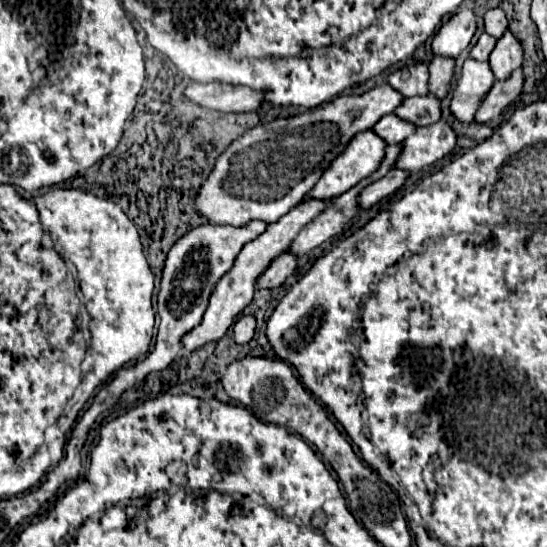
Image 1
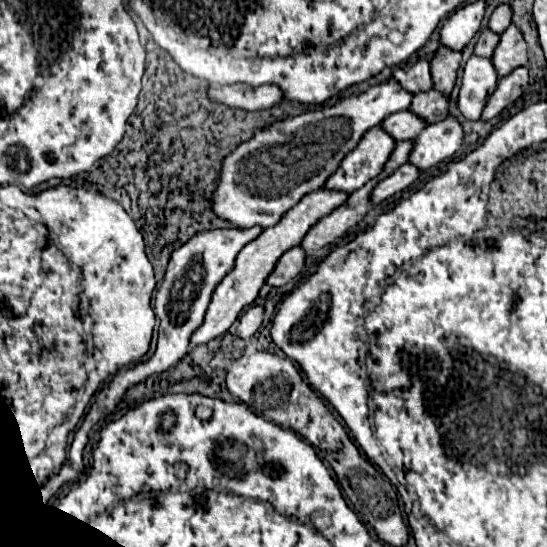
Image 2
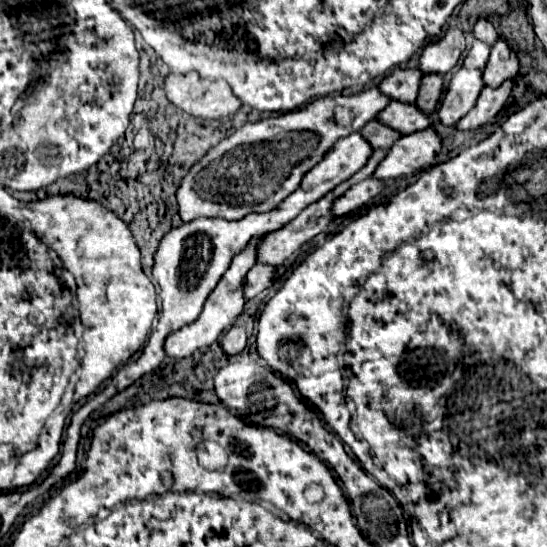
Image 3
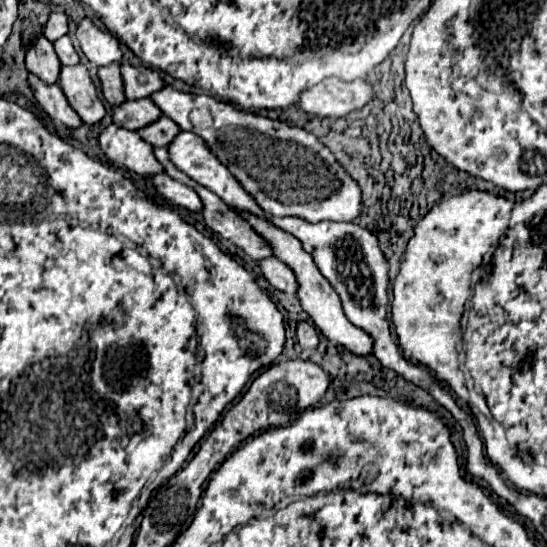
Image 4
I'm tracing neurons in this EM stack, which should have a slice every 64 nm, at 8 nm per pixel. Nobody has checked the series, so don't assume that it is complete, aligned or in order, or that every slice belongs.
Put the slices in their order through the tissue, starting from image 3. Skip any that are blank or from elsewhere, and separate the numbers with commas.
3, 4, 1, 2

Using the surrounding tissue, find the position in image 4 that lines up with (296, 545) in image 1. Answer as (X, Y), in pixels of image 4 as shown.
(250, 545)

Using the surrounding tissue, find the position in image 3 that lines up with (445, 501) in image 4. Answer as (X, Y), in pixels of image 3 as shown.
(101, 501)

